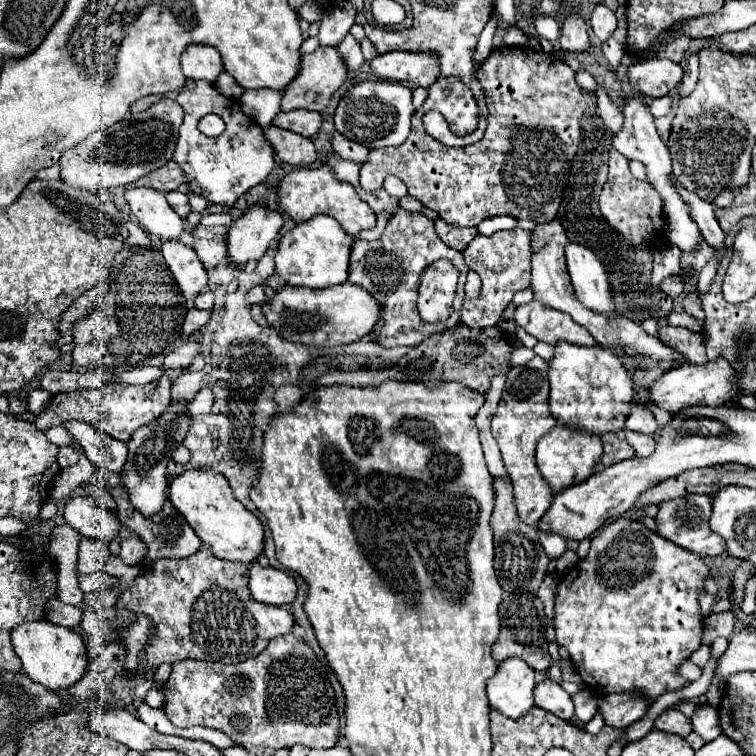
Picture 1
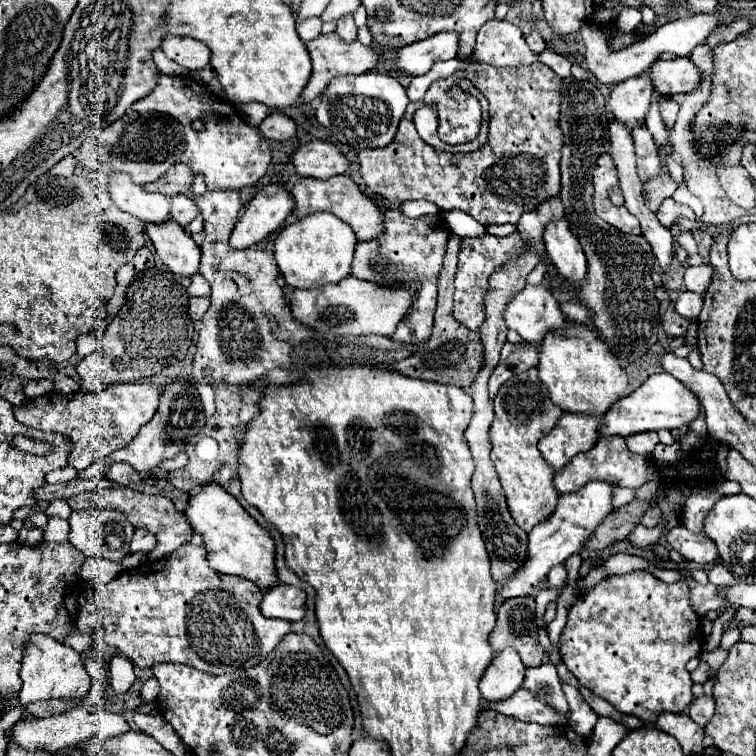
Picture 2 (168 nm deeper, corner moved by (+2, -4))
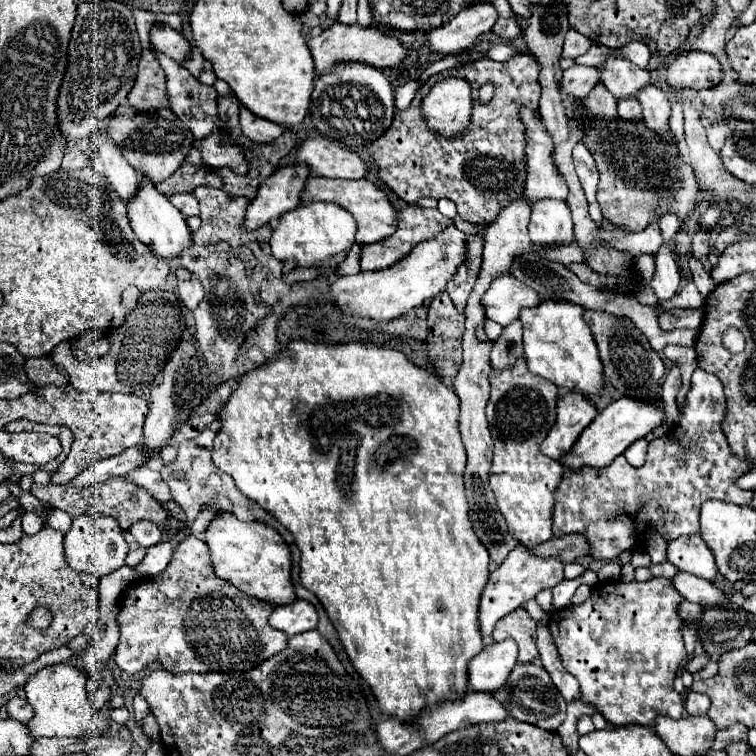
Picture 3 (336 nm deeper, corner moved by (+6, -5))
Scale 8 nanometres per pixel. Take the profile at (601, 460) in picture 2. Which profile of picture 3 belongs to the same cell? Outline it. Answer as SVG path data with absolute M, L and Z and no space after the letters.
M698 367L692 375L686 403L680 409L678 425L664 437L650 441L644 467L632 467L626 457L620 455L612 465L598 471L590 467L578 473L564 471L554 493L554 535L584 535L594 559L612 561L622 551L636 551L646 539L646 527L666 541L698 533L698 513L708 499L752 505L750 499L754 491L736 485L736 479L752 469L752 463L732 453L722 431L724 413L726 399L720 379Z

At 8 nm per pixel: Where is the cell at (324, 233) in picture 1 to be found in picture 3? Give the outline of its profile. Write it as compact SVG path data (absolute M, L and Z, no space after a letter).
M316 201L300 205L278 219L278 227L272 231L270 247L276 259L296 261L298 267L336 267L344 261L346 253L354 245L356 219L336 203Z

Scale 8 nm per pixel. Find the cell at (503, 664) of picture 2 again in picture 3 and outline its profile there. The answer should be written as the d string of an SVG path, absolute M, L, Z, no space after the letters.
M510 639L486 645L468 663L468 687L484 693L500 689L516 665L517 656L518 645Z

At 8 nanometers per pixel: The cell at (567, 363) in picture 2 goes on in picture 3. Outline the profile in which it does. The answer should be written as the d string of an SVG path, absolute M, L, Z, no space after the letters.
M542 299L538 307L522 311L520 321L524 327L524 355L528 361L528 369L558 387L588 395L602 391L604 373L592 331L584 321L582 313L584 307L578 307L576 303L562 303L560 299Z

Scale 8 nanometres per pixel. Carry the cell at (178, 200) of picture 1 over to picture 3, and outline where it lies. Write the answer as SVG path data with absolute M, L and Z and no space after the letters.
M176 193L176 195L170 195L170 201L172 205L184 215L184 217L190 217L190 215L198 215L198 199L192 195L192 193Z

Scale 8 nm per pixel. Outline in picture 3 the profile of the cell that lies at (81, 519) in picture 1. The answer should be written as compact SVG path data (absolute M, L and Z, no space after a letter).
M82 515L72 521L70 531L64 535L64 557L70 569L78 573L90 573L96 577L104 577L116 569L120 569L128 555L128 543L118 529L118 523L112 517L94 517Z

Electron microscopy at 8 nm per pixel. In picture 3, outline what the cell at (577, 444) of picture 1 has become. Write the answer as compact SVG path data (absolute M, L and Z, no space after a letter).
M560 393L556 403L556 423L540 445L542 453L552 459L560 459L562 455L566 455L576 443L580 431L590 425L596 415L598 411L590 399L582 399L582 395Z

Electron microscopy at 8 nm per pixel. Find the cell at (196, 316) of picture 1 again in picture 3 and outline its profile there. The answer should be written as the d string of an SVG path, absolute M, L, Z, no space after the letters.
M190 279L190 281L178 281L178 295L184 301L184 305L190 311L194 311L198 307L198 303L202 301L204 291L202 291L202 285L196 279Z

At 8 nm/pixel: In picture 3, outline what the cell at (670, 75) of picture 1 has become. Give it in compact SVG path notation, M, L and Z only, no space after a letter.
M682 51L668 67L668 85L674 89L712 89L722 83L718 59L702 51Z

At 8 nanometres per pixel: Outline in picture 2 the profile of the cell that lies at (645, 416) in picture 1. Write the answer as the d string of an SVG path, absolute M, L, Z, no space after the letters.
M642 432L642 434L632 434L630 438L626 438L628 450L642 454L642 456L650 456L654 446L658 444L658 434L656 432Z

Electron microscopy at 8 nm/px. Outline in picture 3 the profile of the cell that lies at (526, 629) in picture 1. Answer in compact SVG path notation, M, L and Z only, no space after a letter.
M520 607L496 623L492 639L494 641L514 639L520 647L518 663L530 663L530 659L538 657L534 635L536 635L536 621L528 615L526 609Z

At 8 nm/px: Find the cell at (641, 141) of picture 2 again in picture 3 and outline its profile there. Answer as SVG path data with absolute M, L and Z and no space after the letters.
M616 99L618 103L618 115L626 121L640 121L642 117L642 107L638 103L638 99Z

